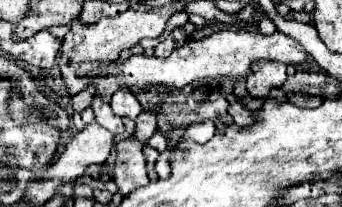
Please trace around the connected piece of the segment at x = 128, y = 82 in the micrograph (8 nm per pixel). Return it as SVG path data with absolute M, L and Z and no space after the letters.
M238 27L220 29L214 35L202 41L188 41L182 47L176 47L168 57L146 57L146 55L132 55L128 61L112 63L104 69L98 69L94 63L84 63L78 75L92 75L92 83L96 85L96 93L104 97L112 97L118 89L130 89L140 85L166 85L182 89L192 81L202 81L218 75L234 75L234 77L248 77L252 73L252 65L258 61L280 61L286 65L304 65L310 61L310 55L304 47L290 35L274 31L272 35L264 35L260 31L248 31Z

